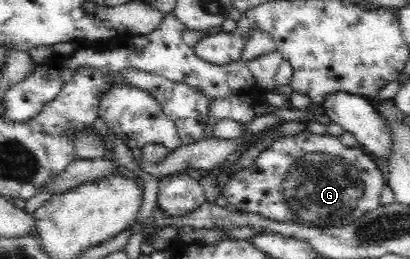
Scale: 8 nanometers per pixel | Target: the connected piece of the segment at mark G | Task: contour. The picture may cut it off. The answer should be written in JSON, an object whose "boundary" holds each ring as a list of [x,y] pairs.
{"boundary":[[[305,128],[298,134],[286,135],[272,142],[256,157],[254,163],[233,173],[221,194],[240,212],[258,213],[276,222],[334,228],[350,226],[354,220],[376,210],[380,191],[385,184],[384,174],[362,146],[349,147],[342,144],[337,136],[316,134]]]}

